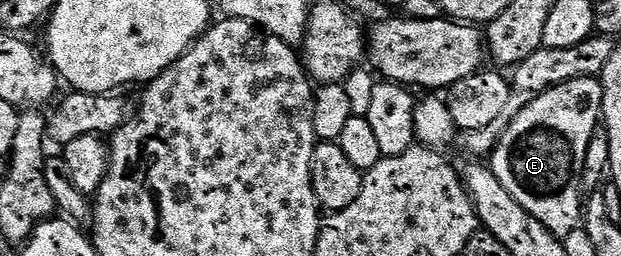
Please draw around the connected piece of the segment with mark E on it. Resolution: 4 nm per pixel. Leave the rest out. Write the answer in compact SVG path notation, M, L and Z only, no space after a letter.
M576 77L562 85L551 87L543 95L539 95L519 115L513 117L513 122L505 127L505 133L497 141L491 154L491 168L493 174L507 187L515 203L523 207L551 235L565 238L571 235L583 221L583 186L581 176L583 175L583 163L587 159L587 143L591 143L591 135L602 120L601 104L603 103L603 87L600 80L595 77Z

